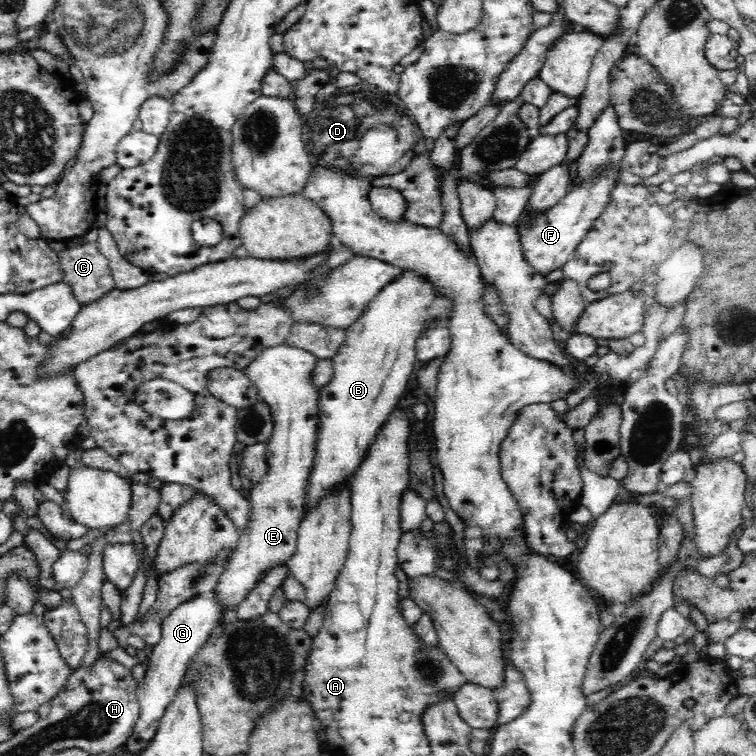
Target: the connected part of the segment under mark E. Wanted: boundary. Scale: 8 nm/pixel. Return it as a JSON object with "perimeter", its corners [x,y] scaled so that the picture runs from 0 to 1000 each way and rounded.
{"perimeter":[[[376,452],[347,460],[323,487],[341,515],[343,526],[357,538],[361,553],[360,577],[349,586],[354,624],[329,648],[331,690],[321,698],[288,775],[280,780],[296,810],[282,839],[294,836],[304,825],[303,812],[312,808],[312,802],[325,791],[325,786],[343,772],[358,751],[380,746],[393,725],[393,701],[403,685],[406,636],[417,614],[421,585],[422,516],[413,504],[419,479],[411,466]]]}

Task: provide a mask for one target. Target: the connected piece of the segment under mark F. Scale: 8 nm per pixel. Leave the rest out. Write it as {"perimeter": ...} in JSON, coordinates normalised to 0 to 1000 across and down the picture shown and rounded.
{"perimeter":[[[796,222],[780,238],[757,246],[737,271],[704,284],[697,295],[690,295],[684,302],[696,347],[700,347],[710,361],[725,362],[749,349],[762,327],[780,310],[782,296],[807,267],[811,246],[820,241],[820,226],[821,222]]]}

